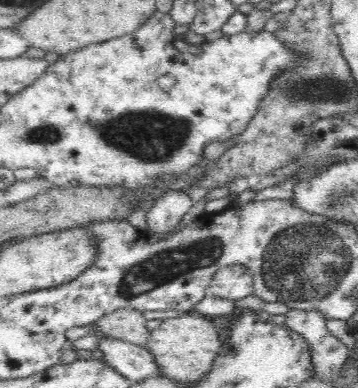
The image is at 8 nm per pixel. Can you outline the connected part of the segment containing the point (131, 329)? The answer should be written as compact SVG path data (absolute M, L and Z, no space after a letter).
M121 308L104 315L95 324L106 337L145 346L150 336L142 313L133 308Z

